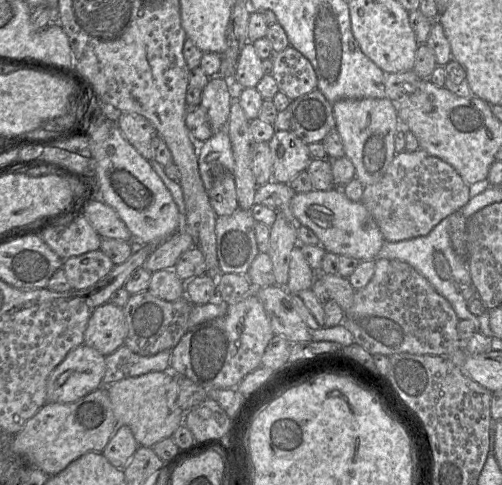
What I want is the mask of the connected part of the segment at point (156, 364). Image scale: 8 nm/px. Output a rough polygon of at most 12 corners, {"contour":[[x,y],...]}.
{"contour":[[122,345],[105,356],[102,386],[170,368],[171,350],[142,356]]}

